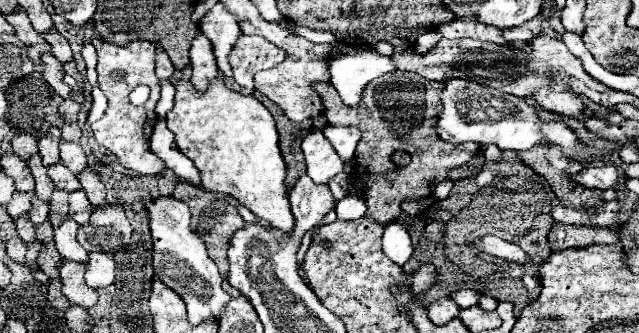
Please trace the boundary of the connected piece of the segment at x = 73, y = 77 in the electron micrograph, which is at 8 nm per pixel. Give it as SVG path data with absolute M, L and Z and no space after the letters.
M68 61L68 63L64 63L65 77L64 81L70 85L72 88L71 98L78 103L82 103L84 101L83 96L83 78L76 71L76 63L74 61Z

